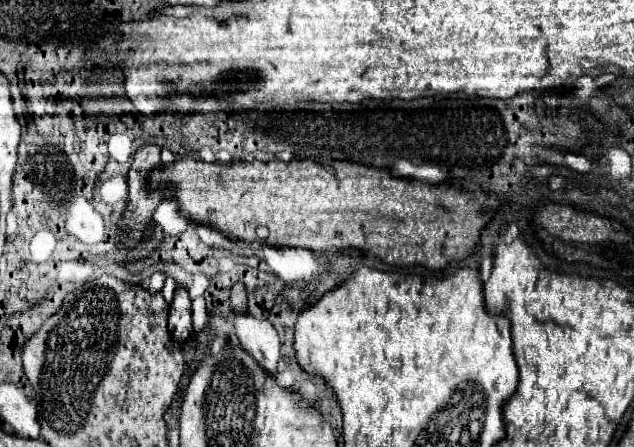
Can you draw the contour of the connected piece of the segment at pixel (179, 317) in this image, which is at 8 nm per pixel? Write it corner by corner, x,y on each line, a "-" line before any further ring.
177,287
169,309
169,331
175,341
185,343
191,335
191,299
183,287

